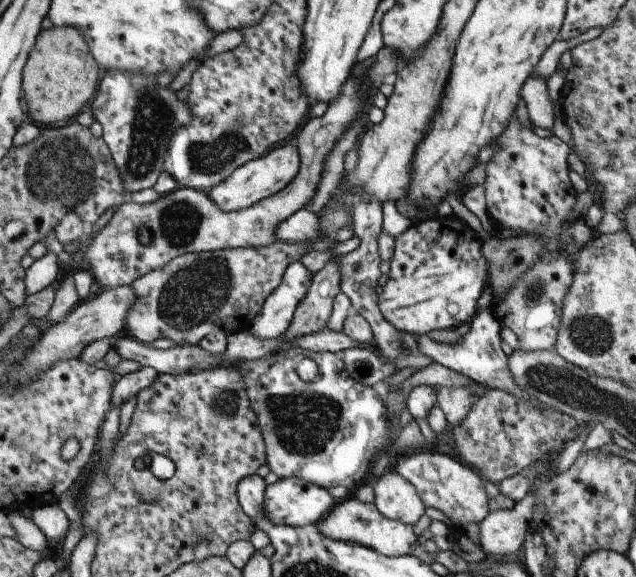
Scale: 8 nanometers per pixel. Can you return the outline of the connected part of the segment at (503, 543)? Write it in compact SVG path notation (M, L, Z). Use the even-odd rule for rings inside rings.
M527 492L510 509L487 513L478 522L478 540L485 555L515 554L522 547L534 499Z

